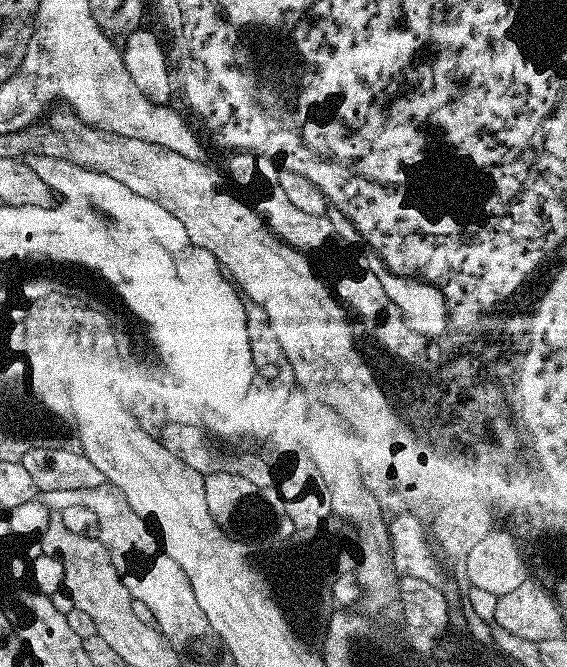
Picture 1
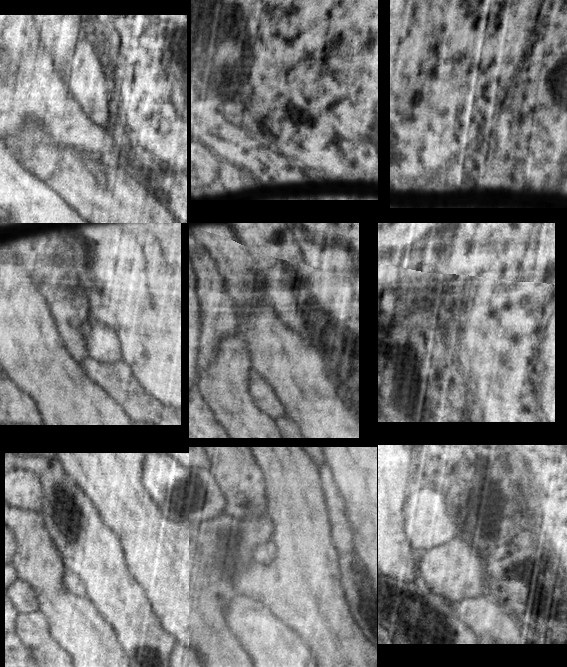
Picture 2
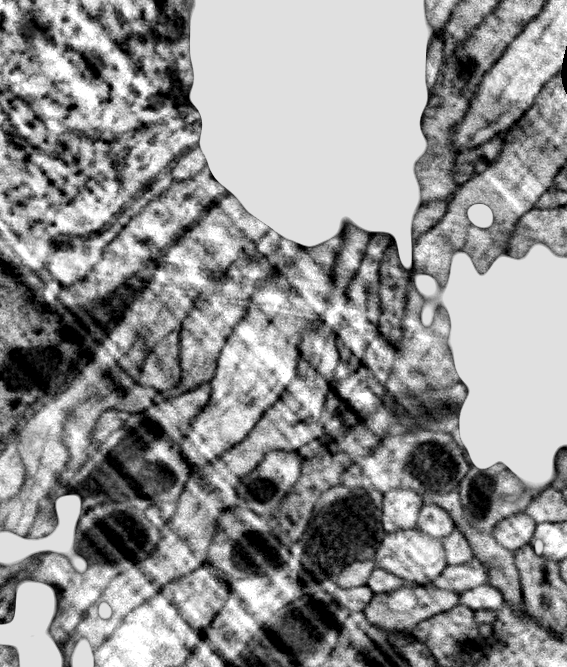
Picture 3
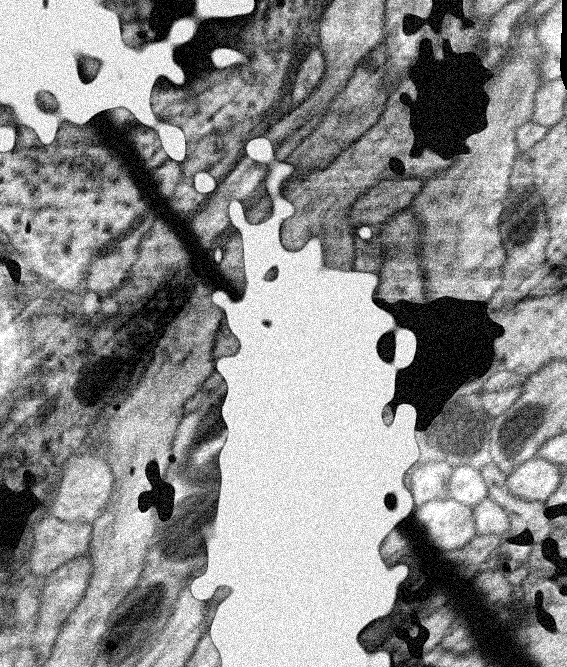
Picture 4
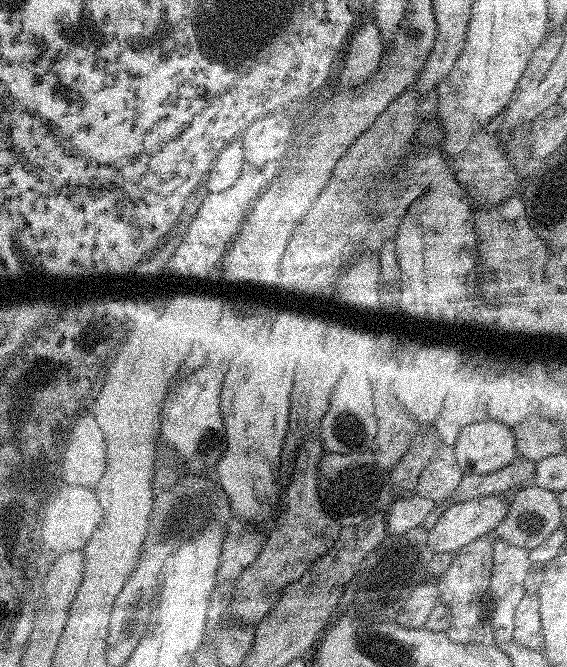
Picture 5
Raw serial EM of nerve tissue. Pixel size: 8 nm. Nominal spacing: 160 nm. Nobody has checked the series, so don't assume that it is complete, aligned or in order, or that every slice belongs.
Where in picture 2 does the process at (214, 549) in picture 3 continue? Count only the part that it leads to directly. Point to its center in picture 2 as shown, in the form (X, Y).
(303, 587)

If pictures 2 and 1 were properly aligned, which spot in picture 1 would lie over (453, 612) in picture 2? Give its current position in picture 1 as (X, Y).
(523, 654)

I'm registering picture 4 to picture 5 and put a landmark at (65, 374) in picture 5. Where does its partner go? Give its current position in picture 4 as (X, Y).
(69, 418)

